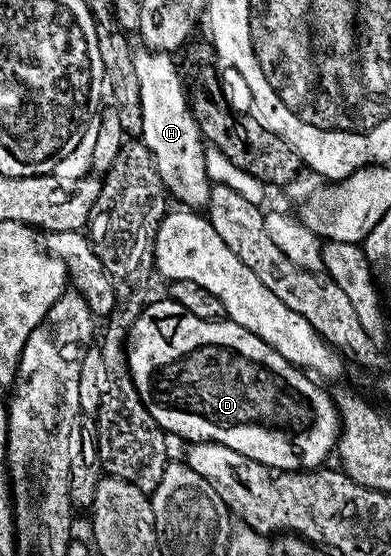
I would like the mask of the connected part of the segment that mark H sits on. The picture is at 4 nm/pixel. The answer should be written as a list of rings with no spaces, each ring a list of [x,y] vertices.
[[[145,48],[135,49],[134,63],[136,64],[136,80],[140,80],[140,104],[142,105],[142,132],[140,140],[152,152],[156,168],[160,172],[162,182],[171,195],[179,198],[181,205],[186,208],[202,208],[210,198],[211,181],[206,174],[204,156],[206,146],[193,113],[188,109],[188,94],[182,91],[182,80],[178,76],[178,66],[175,59],[158,50]]]

